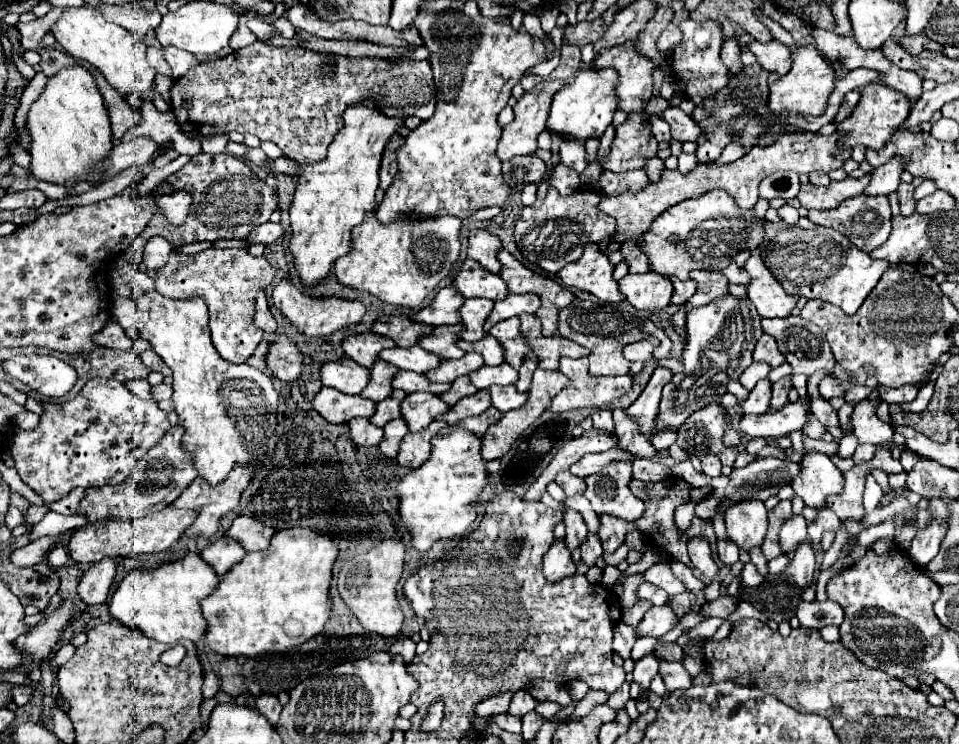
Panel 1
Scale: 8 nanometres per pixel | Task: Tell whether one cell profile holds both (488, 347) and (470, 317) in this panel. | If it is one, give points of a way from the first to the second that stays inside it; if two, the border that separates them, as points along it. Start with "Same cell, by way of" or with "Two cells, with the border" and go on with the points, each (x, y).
Two cells, with the border (460, 338), (473, 342), (478, 341), (483, 337), (486, 337), (488, 334)

